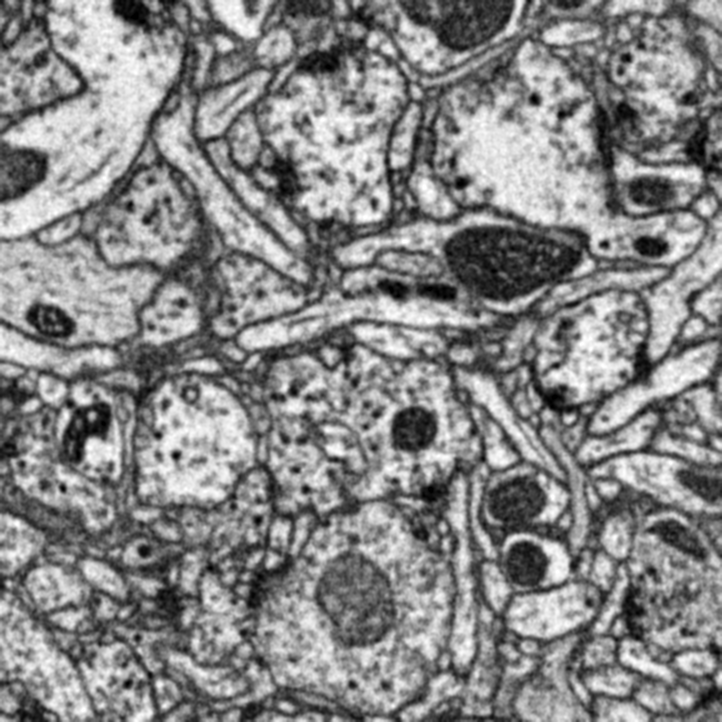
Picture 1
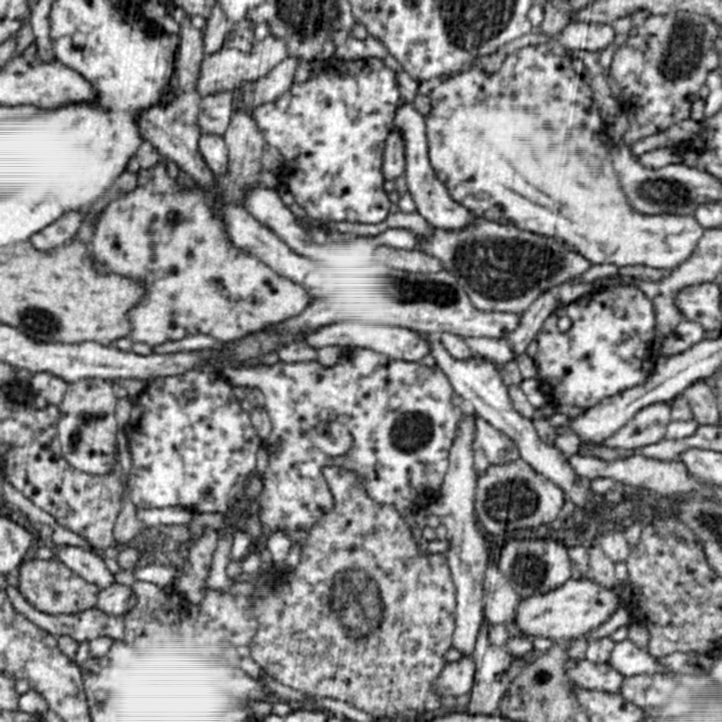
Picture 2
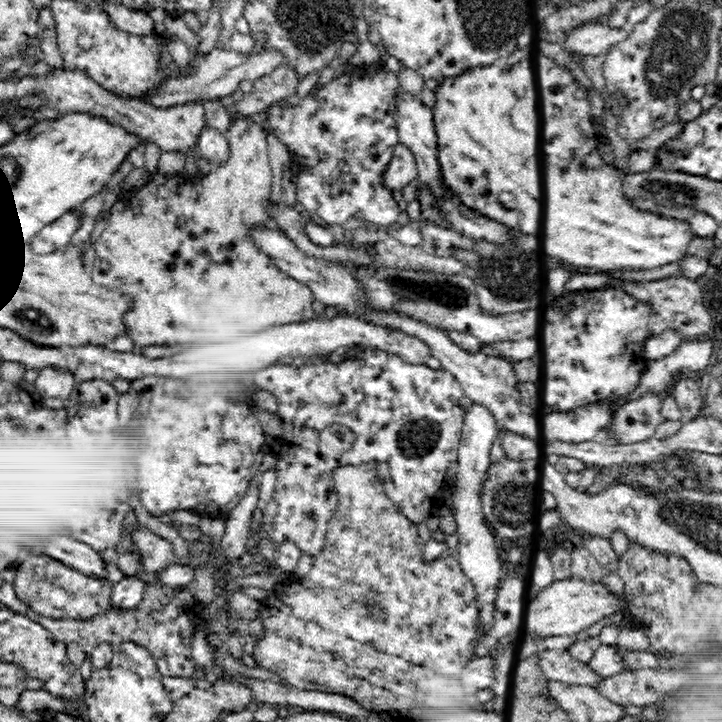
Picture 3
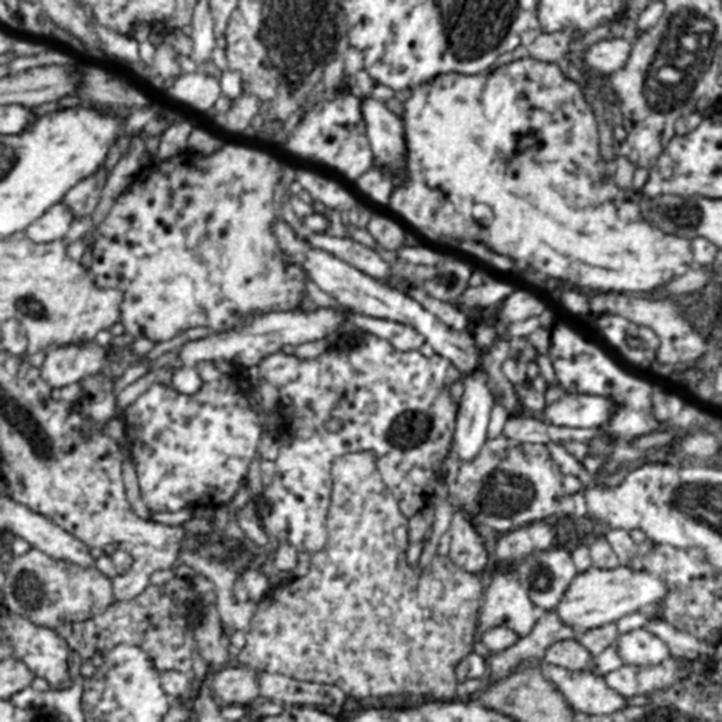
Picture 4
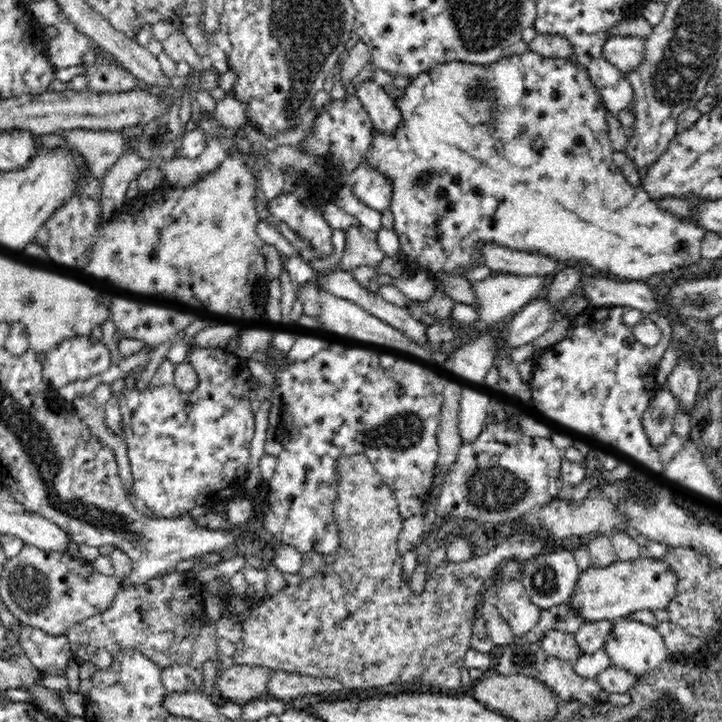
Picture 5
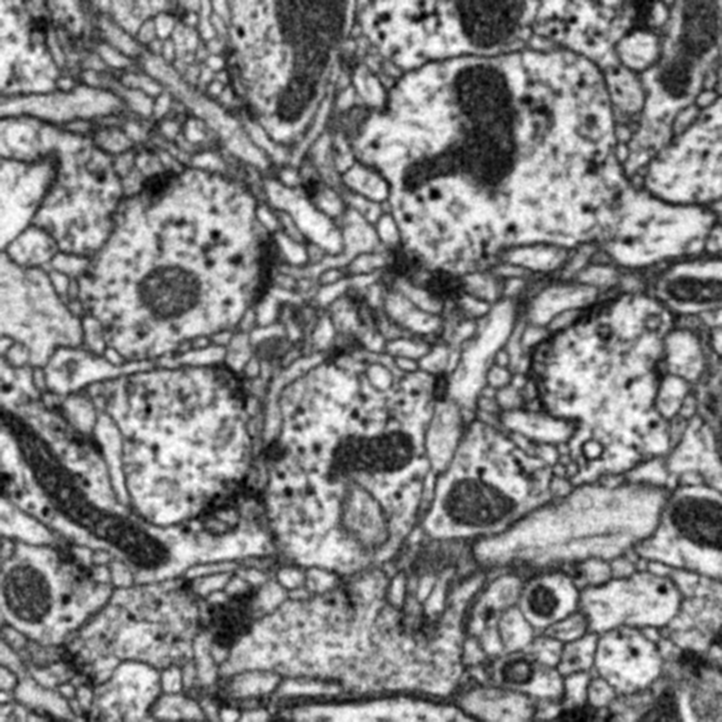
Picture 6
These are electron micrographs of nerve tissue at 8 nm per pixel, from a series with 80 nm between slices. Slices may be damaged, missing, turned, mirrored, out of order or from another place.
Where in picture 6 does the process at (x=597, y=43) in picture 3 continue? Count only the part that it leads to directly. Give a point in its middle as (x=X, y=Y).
(x=641, y=50)

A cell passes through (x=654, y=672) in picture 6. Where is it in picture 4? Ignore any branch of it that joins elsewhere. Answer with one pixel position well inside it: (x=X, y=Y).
(x=639, y=649)

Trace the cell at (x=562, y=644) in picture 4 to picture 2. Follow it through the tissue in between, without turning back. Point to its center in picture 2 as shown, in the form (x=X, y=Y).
(x=592, y=676)

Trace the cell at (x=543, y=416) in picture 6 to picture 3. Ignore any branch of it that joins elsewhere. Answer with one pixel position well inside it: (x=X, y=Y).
(x=581, y=425)

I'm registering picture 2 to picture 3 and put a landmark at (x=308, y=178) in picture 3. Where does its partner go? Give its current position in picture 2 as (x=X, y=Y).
(x=300, y=178)

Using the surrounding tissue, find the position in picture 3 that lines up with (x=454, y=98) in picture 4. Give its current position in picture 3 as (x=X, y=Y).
(x=477, y=86)

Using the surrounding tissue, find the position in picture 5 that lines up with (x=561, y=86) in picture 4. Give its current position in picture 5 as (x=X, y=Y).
(x=566, y=79)

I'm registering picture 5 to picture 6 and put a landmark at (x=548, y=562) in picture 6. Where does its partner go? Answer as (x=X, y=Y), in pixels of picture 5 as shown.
(x=554, y=546)

